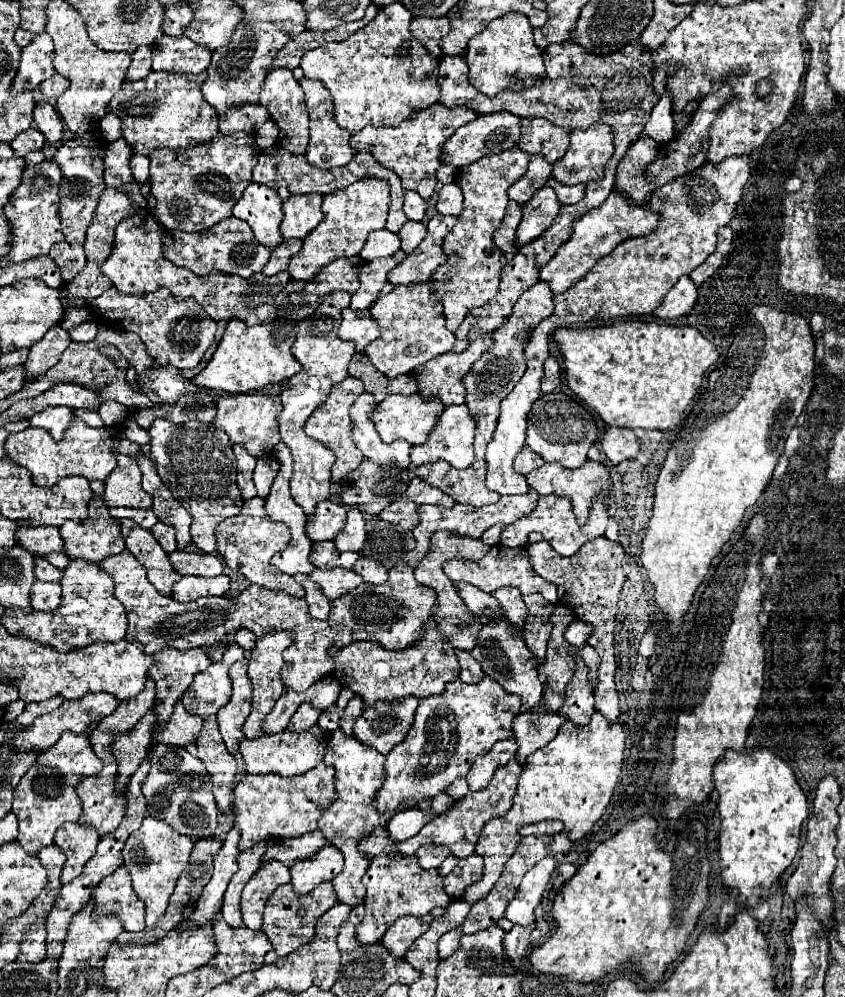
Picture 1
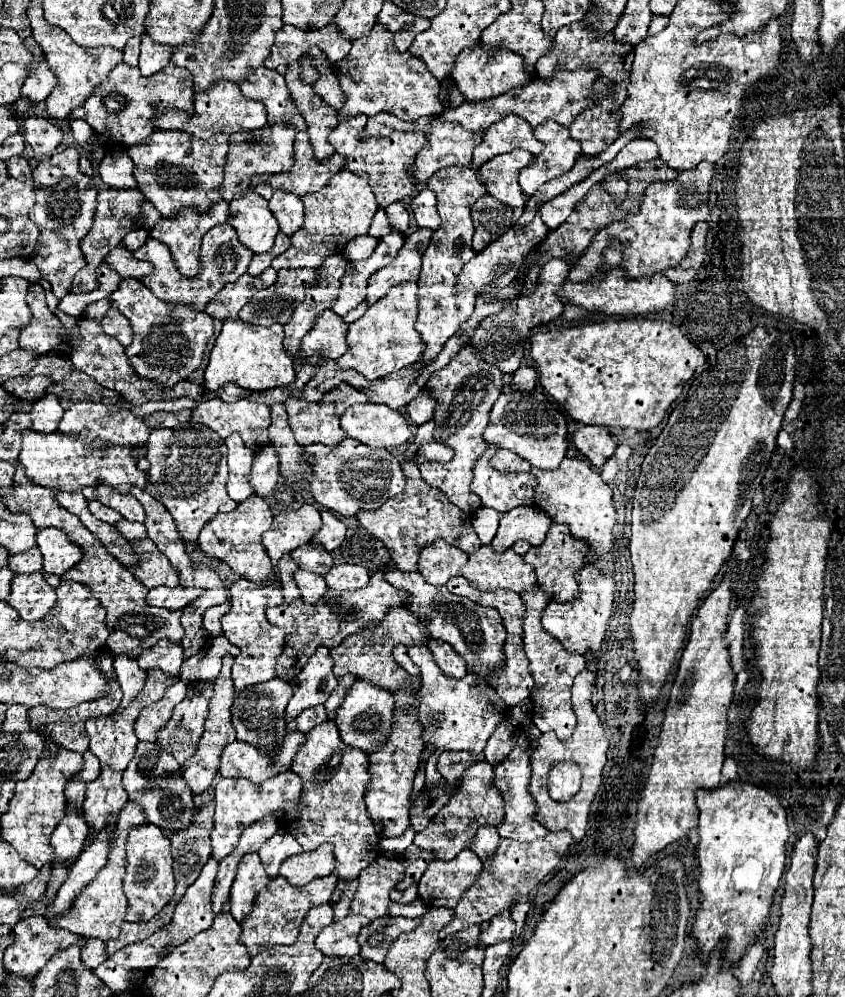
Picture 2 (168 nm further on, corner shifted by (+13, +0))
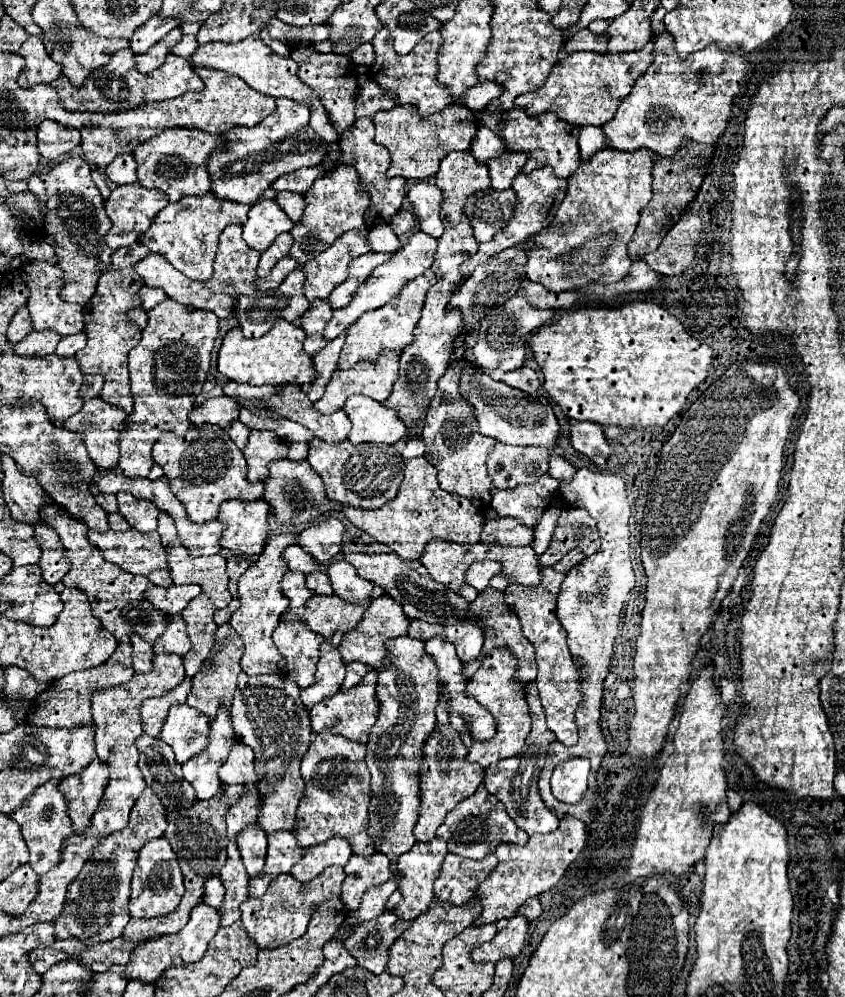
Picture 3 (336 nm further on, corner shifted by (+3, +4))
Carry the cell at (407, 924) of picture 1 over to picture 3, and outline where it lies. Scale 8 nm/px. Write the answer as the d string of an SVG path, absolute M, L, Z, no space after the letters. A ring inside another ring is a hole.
M392 911L382 913L376 921L364 921L346 941L348 951L358 959L358 965L382 973L388 963L390 945L410 927L413 921L404 921L392 915Z

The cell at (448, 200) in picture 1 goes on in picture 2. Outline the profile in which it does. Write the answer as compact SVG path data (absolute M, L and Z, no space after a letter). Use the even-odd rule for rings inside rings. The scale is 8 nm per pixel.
M422 189L412 201L410 201L414 221L420 229L438 229L440 217L436 211L436 195L430 189Z

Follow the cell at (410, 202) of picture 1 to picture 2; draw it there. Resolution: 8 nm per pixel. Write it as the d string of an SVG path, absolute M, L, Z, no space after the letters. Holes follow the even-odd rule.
M394 203L394 205L386 207L386 215L388 215L388 221L390 221L390 225L392 225L392 231L404 233L404 231L408 229L410 215L408 215L408 211L404 209L402 203Z

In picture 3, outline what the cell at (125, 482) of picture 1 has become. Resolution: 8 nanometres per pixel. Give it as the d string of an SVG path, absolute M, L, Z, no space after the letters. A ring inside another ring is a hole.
M128 493L118 495L118 507L120 513L128 519L128 523L142 531L154 531L156 529L156 519L158 519L158 507L152 505L152 501L140 501Z

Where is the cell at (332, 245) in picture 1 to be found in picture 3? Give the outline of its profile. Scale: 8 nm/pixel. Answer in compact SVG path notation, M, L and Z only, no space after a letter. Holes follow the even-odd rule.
M340 163L332 173L318 179L314 187L304 195L304 199L306 199L304 217L290 231L294 237L294 245L288 253L288 257L296 259L300 265L306 265L320 251L328 249L334 243L334 239L342 237L346 231L366 227L364 215L368 211L368 193L362 191L360 177L352 165Z

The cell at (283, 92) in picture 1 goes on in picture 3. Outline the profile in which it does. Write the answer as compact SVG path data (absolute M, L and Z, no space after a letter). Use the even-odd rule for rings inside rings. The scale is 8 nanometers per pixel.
M248 37L244 41L238 43L206 43L200 45L196 49L196 53L192 53L190 63L194 67L208 67L208 69L220 69L232 75L238 75L240 79L244 79L252 89L270 95L270 97L288 97L292 101L300 101L304 105L308 105L310 109L310 122L312 127L324 141L334 141L338 137L338 133L334 133L334 127L326 115L326 109L322 107L322 103L318 101L318 95L298 79L296 71L298 65L292 59L282 59L278 57L260 37Z

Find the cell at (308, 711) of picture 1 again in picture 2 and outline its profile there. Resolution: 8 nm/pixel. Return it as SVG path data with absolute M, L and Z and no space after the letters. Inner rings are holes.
M318 647L316 653L308 659L308 663L292 681L294 695L288 703L286 719L294 721L304 709L322 705L336 685L338 685L338 679L332 673L330 651L326 647Z

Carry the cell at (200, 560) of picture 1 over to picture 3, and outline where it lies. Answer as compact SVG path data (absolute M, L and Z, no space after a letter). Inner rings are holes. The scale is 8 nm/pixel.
M108 529L106 533L88 531L88 539L92 541L92 545L96 545L104 553L106 561L116 563L124 571L134 573L134 575L140 573L140 575L148 577L154 585L160 585L160 587L172 585L172 577L170 577L170 569L168 569L168 559L166 559L166 549L160 543L158 531L152 531L152 533L140 533L136 529L128 529L128 531L122 531L122 533L116 533L112 529Z

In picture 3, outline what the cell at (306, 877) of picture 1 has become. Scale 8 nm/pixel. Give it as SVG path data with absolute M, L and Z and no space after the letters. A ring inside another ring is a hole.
M332 837L322 845L314 845L304 849L302 859L290 869L292 877L298 881L312 881L318 877L326 867L340 865L344 867L352 855L352 849L344 837Z

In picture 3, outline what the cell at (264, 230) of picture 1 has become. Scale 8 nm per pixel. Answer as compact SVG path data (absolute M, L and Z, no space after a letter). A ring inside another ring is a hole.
M260 199L248 211L248 221L244 223L244 241L262 253L280 233L290 231L292 227L294 223L274 203L274 199Z

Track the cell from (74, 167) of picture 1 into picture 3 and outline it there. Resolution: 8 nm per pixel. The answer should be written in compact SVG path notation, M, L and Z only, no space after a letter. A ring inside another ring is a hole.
M64 157L48 171L46 181L46 221L42 241L52 245L64 269L64 287L60 297L68 303L86 305L96 291L100 275L110 265L112 249L106 247L104 235L110 229L110 219L104 211L104 199L90 177L90 165L82 157Z

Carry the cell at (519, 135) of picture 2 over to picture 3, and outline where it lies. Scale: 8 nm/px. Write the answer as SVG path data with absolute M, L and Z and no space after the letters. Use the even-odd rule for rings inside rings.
M478 127L478 133L470 147L472 155L480 165L488 163L492 157L500 157L504 151L508 153L508 147L504 145L504 139L496 133L492 133L488 127Z

